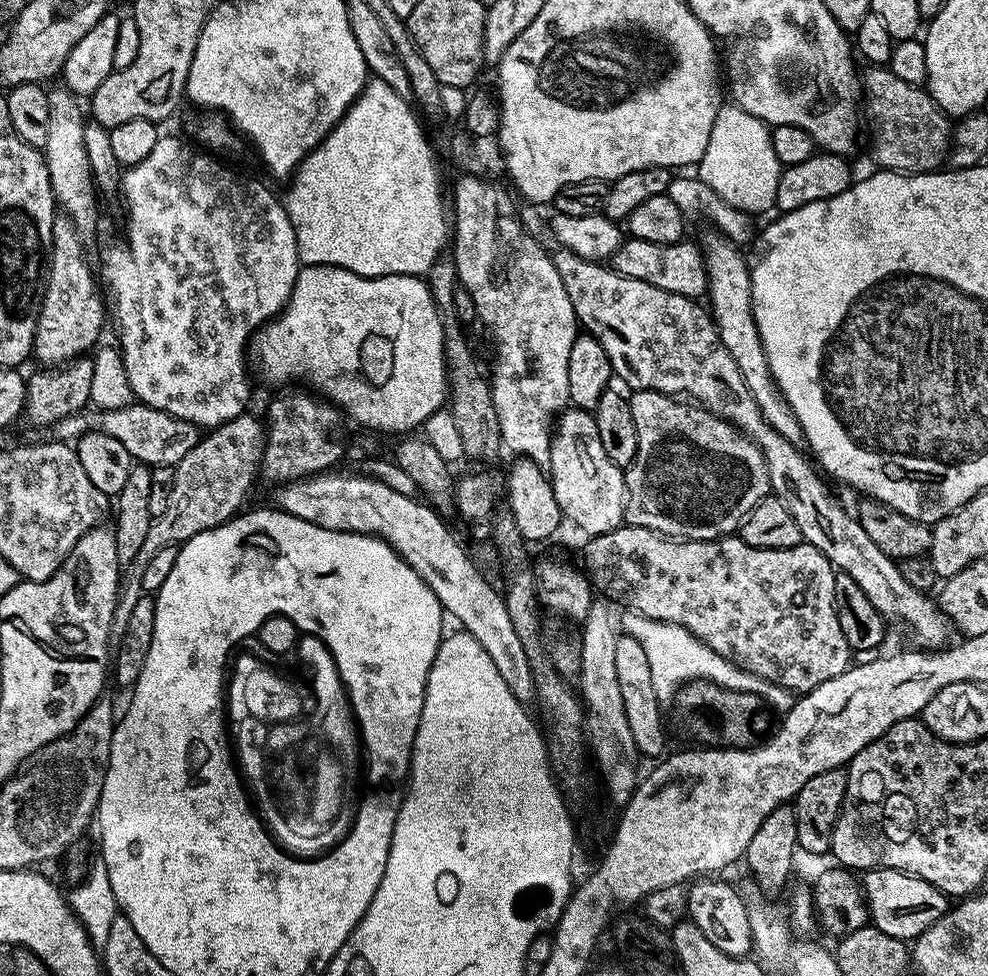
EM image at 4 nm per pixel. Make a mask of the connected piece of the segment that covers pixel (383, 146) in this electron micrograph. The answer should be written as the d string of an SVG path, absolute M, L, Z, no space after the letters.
M375 78L369 79L364 89L356 96L356 100L346 110L344 117L334 126L334 130L330 130L328 137L313 152L309 152L299 168L292 173L290 183L287 185L288 193L283 193L282 203L294 226L294 238L298 242L301 265L338 266L359 276L423 277L428 273L433 262L440 259L445 251L444 243L447 240L449 243L450 240L450 212L449 209L448 212L444 209L444 196L440 193L440 172L436 169L436 156L432 153L432 148L428 145L428 140L424 137L424 132L420 129L415 115L417 116L417 113L413 105L405 97L394 94L394 90L386 86L386 82Z

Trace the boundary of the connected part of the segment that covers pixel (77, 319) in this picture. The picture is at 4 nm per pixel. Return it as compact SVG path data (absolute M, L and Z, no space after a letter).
M57 214L52 227L52 261L48 263L48 289L42 302L32 347L35 359L44 363L41 365L59 366L91 353L97 347L96 339L104 328L106 304L102 299L97 273L96 276L92 273L92 268L84 257L84 244L85 237L80 235L71 218L65 214Z

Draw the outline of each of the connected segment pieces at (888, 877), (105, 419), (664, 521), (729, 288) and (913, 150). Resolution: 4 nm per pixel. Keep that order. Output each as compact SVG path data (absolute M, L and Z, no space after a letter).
M870 868L863 876L862 891L871 923L878 930L882 930L882 934L890 934L890 938L915 942L949 910L949 897L938 891L930 882L908 872L899 872L893 868Z
M139 402L122 409L75 412L53 424L50 429L51 439L56 442L75 442L88 432L101 432L110 434L110 438L118 438L121 449L136 459L133 461L152 468L175 466L202 437L201 429L196 425Z
M633 391L628 396L630 415L634 417L634 430L638 434L638 450L634 454L634 462L624 474L624 524L638 526L646 530L659 532L665 538L679 538L682 540L719 540L722 536L731 536L739 529L740 523L758 506L758 502L769 495L770 478L766 470L766 462L762 458L759 446L749 436L744 436L732 424L728 424L720 416L713 415L707 408L696 402L689 402L684 398L667 396L661 392Z
M707 231L698 237L698 243L700 251L704 253L704 265L706 266L706 278L708 279L706 301L708 300L709 305L707 304L707 307L710 309L712 321L716 323L716 329L720 335L722 346L726 346L726 350L730 350L730 358L734 358L734 366L738 366L738 374L742 374L742 378L746 382L746 390L750 390L754 402L758 402L758 410L762 410L762 418L766 418L766 422L770 422L770 426L774 426L774 430L778 430L778 434L782 434L782 438L786 438L791 444L799 445L804 438L802 426L794 418L792 407L788 405L786 398L778 390L778 386L770 374L770 366L766 362L766 352L762 346L762 340L754 322L749 261L746 259L746 256L740 253L741 245L739 243L736 243L718 231Z
M868 66L862 72L862 108L863 111L864 108L868 111L868 132L872 135L872 156L876 159L877 169L917 176L919 172L935 172L947 161L948 149L952 147L954 124L924 88L910 86L910 82L894 78L894 74L886 66Z

